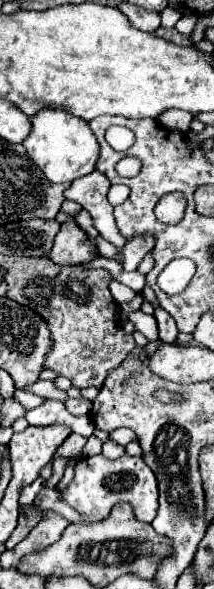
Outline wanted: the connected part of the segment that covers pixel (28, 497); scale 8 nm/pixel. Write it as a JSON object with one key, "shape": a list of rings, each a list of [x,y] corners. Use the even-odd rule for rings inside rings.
{"shape":[[[38,478],[38,480],[34,480],[34,484],[28,484],[26,488],[22,488],[20,498],[18,498],[20,506],[30,506],[30,504],[34,502],[36,494],[38,494],[42,488],[44,488],[44,480],[42,480],[42,478]]]}

